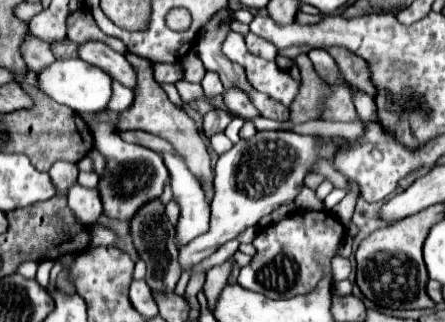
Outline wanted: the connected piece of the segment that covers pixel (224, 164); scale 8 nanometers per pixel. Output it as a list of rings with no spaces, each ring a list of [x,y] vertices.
[[[270,130],[256,132],[254,138],[240,140],[236,146],[232,146],[232,150],[224,152],[218,158],[216,168],[214,168],[214,174],[216,174],[216,178],[214,178],[216,194],[214,194],[214,200],[212,200],[210,230],[180,248],[178,262],[180,262],[182,270],[186,270],[186,268],[198,264],[200,260],[204,260],[206,256],[210,256],[212,252],[216,252],[224,242],[234,240],[248,226],[256,226],[260,222],[260,218],[264,218],[272,210],[280,208],[282,204],[292,202],[298,196],[298,192],[302,188],[304,174],[310,172],[312,162],[318,160],[318,158],[330,158],[330,156],[332,156],[332,146],[328,142],[324,142],[322,146],[318,146],[314,136],[300,136],[296,132],[270,132]]]

